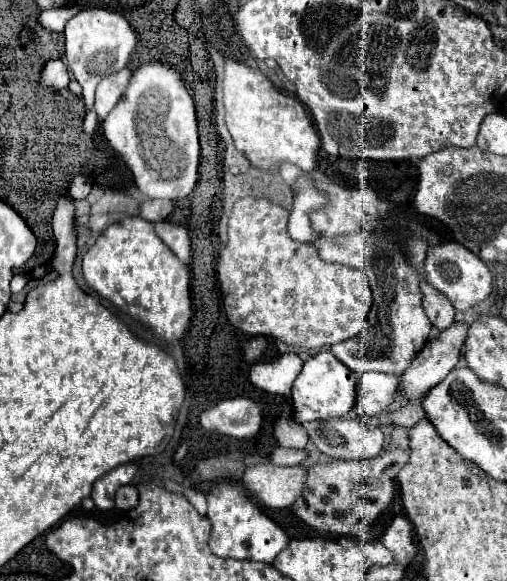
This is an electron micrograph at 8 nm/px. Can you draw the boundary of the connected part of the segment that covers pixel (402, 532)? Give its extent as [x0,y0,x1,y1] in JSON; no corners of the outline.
[382,517,416,565]

